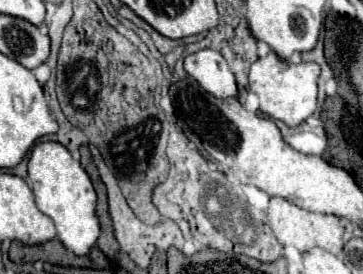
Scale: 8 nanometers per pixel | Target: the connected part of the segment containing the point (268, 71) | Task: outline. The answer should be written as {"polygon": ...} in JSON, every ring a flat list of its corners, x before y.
{"polygon":[[270,51,264,59,258,59,252,67,250,67,250,77,248,77,248,85,250,91,256,93,260,97,260,111,272,119,280,119,284,121,288,127,298,127,300,123,304,123,314,111,316,111,316,103,321,105,327,97,324,89,318,89,318,75,320,75,320,67,316,63,298,63,292,65,284,59,280,59,274,51]]}

